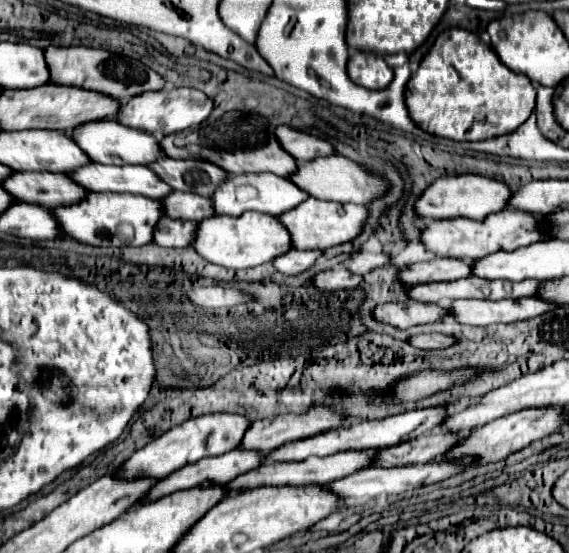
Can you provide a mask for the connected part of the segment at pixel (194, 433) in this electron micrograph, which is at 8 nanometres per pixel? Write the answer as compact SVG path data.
M214 412L214 414L202 414L198 418L190 418L184 424L164 432L138 452L134 452L122 466L124 478L136 478L136 476L150 476L150 478L166 478L178 468L198 462L206 456L220 456L224 452L230 452L242 444L244 432L250 428L250 420L242 414L228 414L228 412Z

